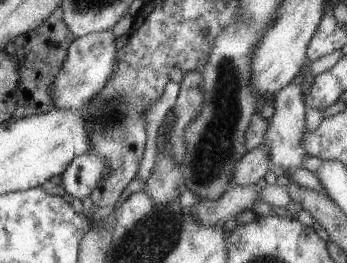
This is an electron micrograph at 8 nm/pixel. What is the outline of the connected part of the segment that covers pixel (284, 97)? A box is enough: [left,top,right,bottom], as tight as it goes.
[263,83,308,169]

